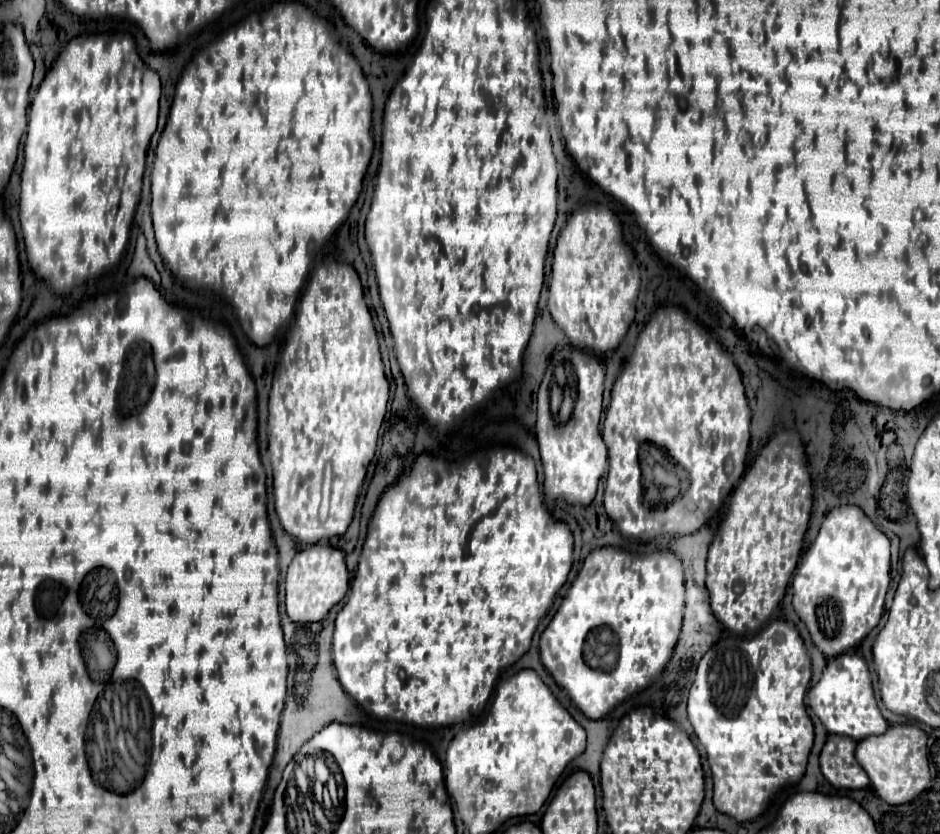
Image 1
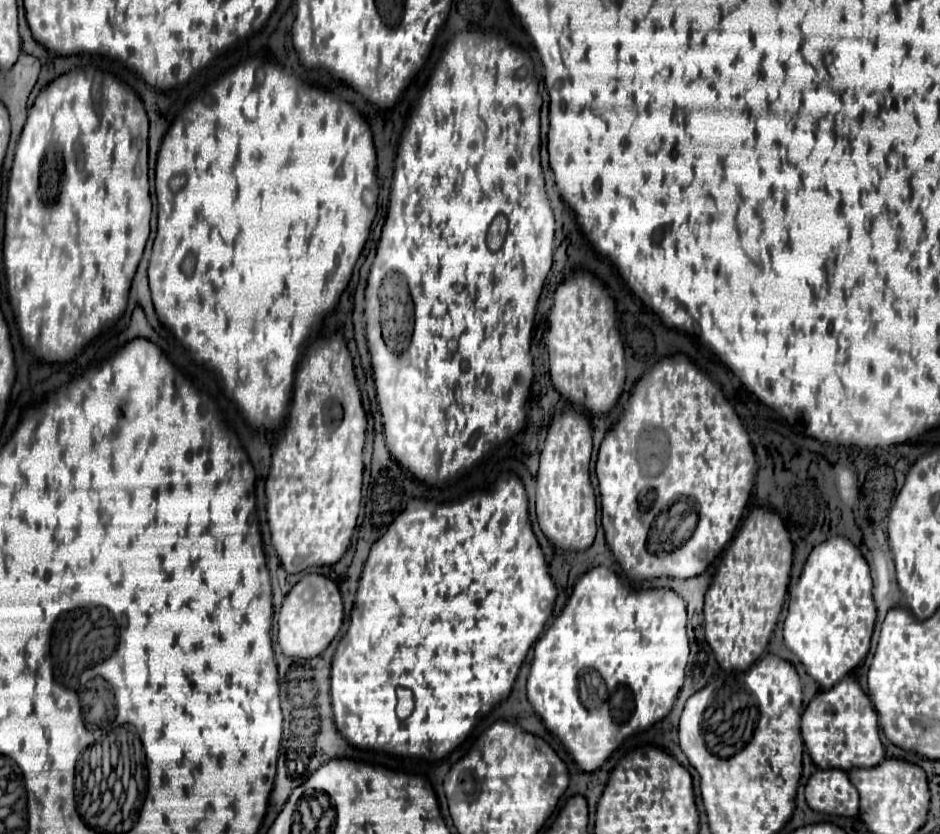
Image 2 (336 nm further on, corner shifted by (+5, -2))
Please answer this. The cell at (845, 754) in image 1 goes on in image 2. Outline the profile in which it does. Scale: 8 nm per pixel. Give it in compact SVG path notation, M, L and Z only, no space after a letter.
M825 769L811 775L805 787L805 799L813 811L827 815L855 817L859 809L857 789L849 783L847 773L839 769Z

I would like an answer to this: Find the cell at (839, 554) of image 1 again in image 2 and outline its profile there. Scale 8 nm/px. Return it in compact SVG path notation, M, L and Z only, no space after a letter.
M831 537L819 543L817 547L813 547L803 567L803 573L799 577L799 583L795 591L791 591L789 613L783 625L785 645L789 651L793 651L799 657L805 671L825 691L833 687L833 683L849 675L853 669L858 668L865 659L865 655L869 653L869 641L871 641L877 617L871 587L873 587L873 581L869 575L869 565L861 557L859 549L845 537Z

